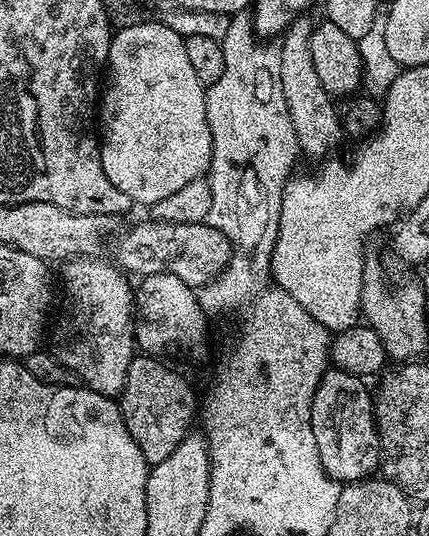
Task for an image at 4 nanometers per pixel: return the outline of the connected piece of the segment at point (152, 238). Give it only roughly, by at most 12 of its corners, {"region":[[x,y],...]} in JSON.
{"region":[[145,219],[116,261],[144,278],[170,272],[193,287],[230,263],[230,241],[201,221]]}

